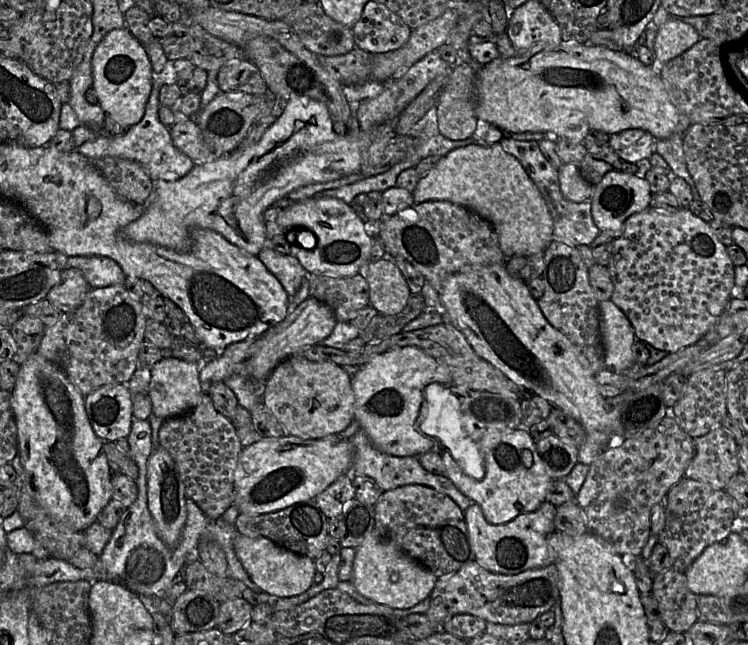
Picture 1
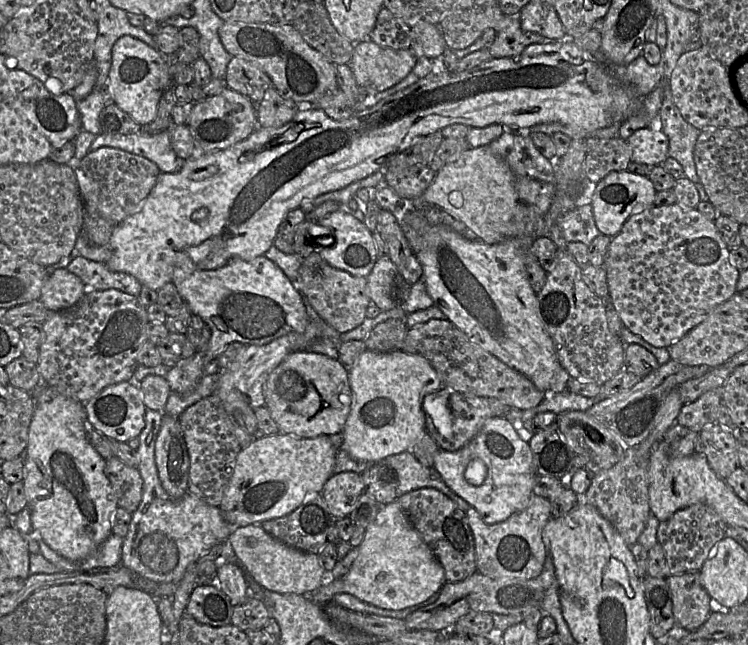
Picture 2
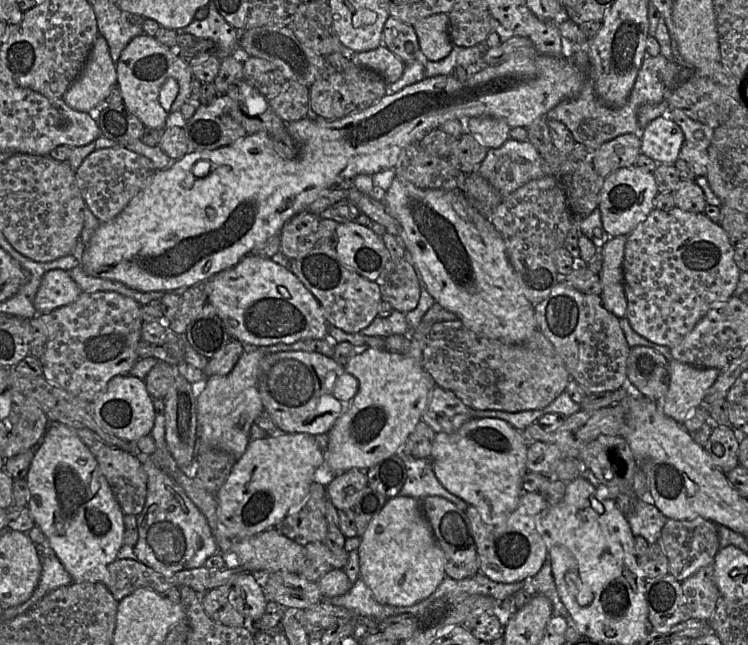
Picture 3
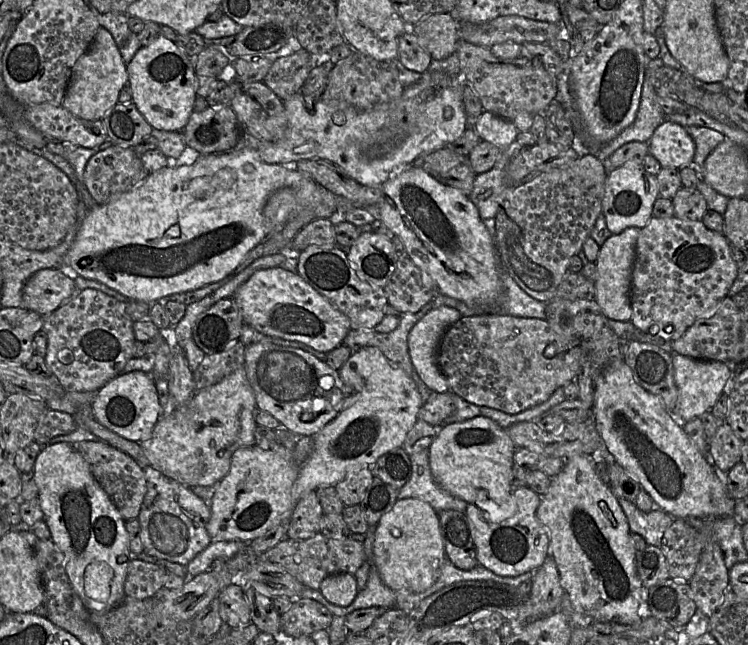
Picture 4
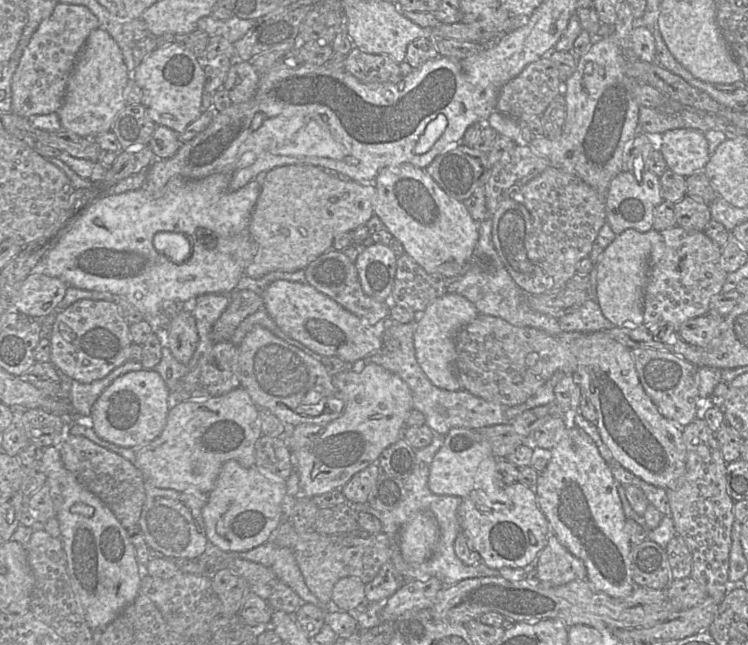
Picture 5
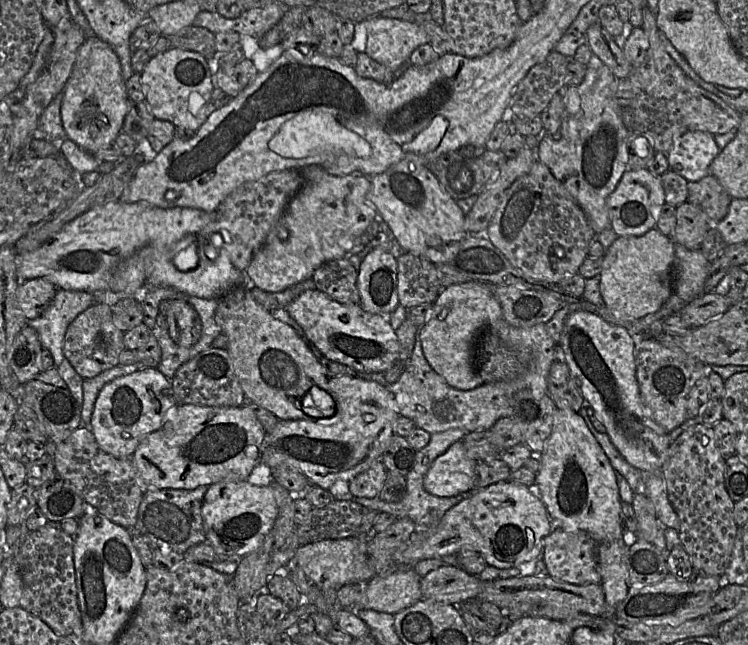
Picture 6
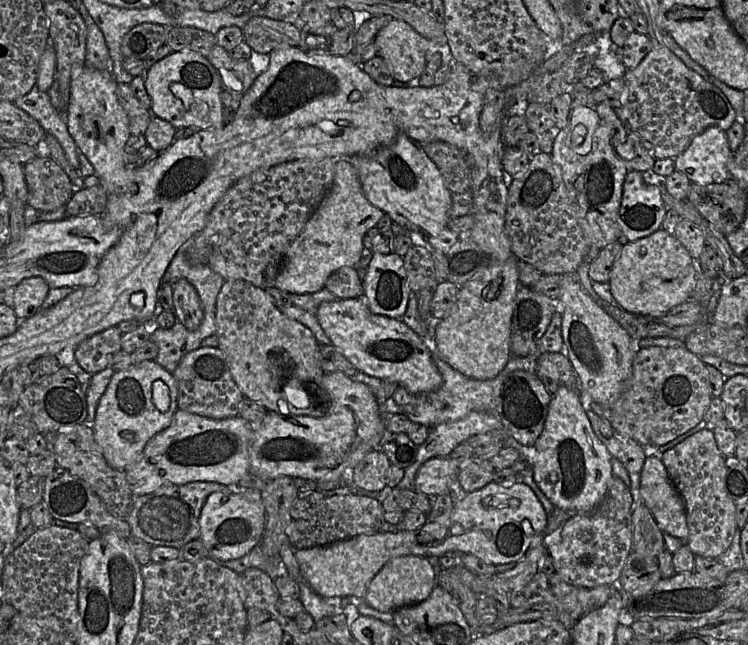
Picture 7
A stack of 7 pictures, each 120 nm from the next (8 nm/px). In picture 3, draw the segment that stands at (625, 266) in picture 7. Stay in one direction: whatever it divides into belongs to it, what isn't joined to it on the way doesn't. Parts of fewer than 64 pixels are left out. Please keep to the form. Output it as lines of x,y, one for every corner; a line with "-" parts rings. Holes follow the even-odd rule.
627,236
611,237
602,247
603,265
599,273
601,298
608,311
626,318
627,300
623,284
623,260

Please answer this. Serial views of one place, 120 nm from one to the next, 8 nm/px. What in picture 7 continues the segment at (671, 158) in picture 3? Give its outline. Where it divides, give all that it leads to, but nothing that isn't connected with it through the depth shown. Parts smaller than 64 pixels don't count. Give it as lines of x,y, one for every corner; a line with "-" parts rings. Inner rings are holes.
710,126
695,135
687,148
674,159
675,170
683,173
692,183
700,185
717,184
731,178
729,161
732,158
726,131

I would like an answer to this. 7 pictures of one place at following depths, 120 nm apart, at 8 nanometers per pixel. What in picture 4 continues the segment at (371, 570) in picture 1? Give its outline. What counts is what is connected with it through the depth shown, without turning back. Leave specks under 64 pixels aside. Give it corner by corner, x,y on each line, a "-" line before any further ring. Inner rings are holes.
415,498
398,499
376,526
373,565
383,583
393,591
420,593
438,578
445,558
438,513
427,502

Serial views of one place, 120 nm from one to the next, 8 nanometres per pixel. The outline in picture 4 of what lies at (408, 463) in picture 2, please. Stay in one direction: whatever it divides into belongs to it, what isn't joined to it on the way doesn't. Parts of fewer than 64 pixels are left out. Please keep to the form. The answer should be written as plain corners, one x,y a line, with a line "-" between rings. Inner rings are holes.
429,448
410,454
412,474
399,490
398,499
415,498
427,502
436,512
456,510
465,512
467,503
439,486
432,476

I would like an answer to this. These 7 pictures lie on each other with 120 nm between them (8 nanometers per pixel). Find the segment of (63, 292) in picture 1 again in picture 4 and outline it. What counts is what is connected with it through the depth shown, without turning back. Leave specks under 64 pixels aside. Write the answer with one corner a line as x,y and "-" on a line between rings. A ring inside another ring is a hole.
64,266
34,273
23,288
25,309
47,316
59,308
78,291
70,275

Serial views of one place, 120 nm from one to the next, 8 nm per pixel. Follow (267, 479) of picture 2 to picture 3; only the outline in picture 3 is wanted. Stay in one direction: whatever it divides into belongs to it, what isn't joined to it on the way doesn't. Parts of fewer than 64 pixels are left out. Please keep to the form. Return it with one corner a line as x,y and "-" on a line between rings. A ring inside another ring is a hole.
275,433
270,434
268,437
264,439
259,439
255,441
250,441
246,451
244,454
236,461
233,466
228,478
220,487
220,489
216,493
217,499
217,514
220,522
224,525
224,527
235,537
247,537
262,531
265,531
270,528
274,528
277,524
279,524
288,514
291,513
291,509
304,501
309,493
310,485
315,480
316,474
320,472
322,467
324,466
325,456
324,451
320,449
315,440
315,436
307,434
307,433

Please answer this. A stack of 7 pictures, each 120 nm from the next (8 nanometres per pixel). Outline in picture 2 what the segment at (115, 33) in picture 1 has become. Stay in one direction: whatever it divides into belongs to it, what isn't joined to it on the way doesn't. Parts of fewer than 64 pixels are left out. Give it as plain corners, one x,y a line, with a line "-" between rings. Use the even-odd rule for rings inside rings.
130,35
120,37
112,48
112,61
108,75
109,92
114,104
141,126
150,124
157,116
163,93
175,82
165,63
166,54
161,54
146,43

